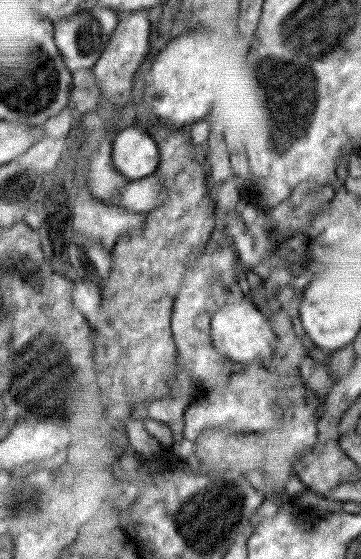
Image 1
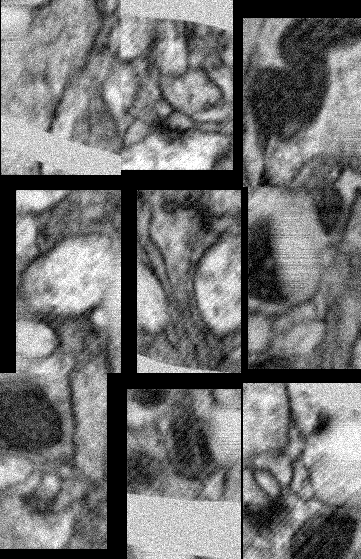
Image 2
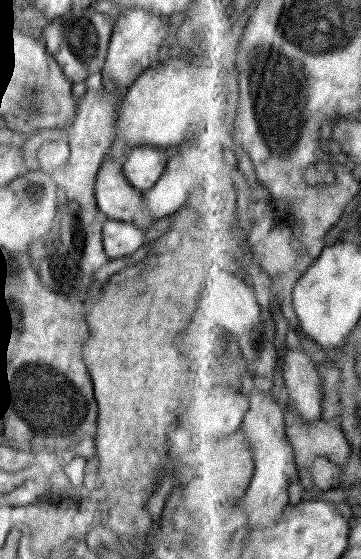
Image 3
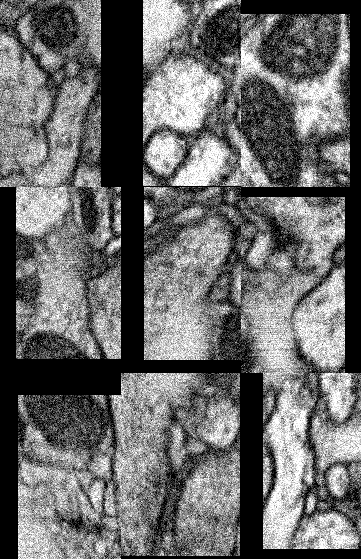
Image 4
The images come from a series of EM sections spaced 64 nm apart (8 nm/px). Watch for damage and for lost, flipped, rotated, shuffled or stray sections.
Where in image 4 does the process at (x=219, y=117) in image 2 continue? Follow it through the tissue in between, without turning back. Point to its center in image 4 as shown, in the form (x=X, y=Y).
(x=336, y=476)

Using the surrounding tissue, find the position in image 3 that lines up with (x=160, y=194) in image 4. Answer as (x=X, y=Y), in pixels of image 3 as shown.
(x=142, y=220)

